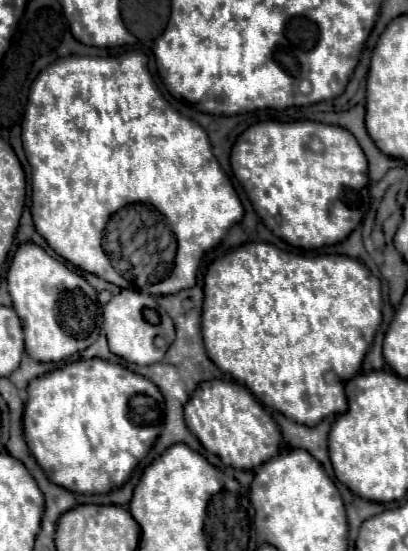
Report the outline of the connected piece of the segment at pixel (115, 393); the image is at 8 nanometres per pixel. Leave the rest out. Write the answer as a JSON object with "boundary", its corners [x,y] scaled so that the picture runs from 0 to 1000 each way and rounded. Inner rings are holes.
{"boundary":[[[233,648],[162,659],[115,681],[81,688],[66,713],[71,724],[56,753],[66,808],[110,862],[174,895],[243,898],[292,887],[395,786],[404,724],[390,702],[375,691],[257,652]]]}

